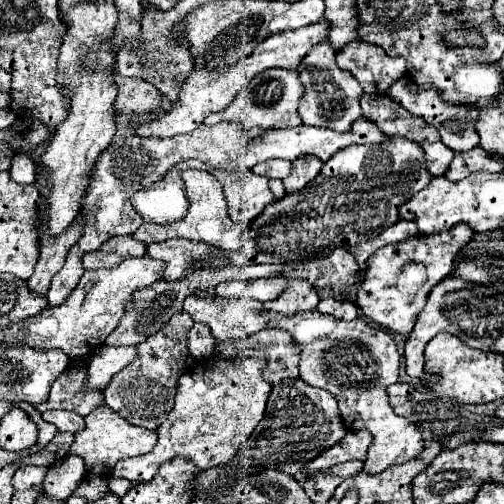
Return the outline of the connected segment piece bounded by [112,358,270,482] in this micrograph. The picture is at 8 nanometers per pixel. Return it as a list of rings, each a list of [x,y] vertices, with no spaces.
[[[206,358],[188,368],[178,378],[174,408],[162,426],[156,428],[158,442],[154,450],[150,454],[120,460],[114,466],[112,476],[132,482],[150,482],[164,462],[178,456],[192,460],[198,468],[228,462],[264,416],[266,400],[270,396],[270,384],[262,378],[264,366],[266,362],[258,358],[242,358],[238,362]]]

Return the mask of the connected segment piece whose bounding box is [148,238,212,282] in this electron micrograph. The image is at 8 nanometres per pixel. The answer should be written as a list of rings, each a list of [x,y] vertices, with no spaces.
[[[164,240],[164,242],[152,242],[148,244],[148,256],[156,260],[164,260],[164,280],[176,282],[182,272],[198,258],[204,258],[206,252],[210,252],[212,246],[204,242],[192,242],[192,240]]]

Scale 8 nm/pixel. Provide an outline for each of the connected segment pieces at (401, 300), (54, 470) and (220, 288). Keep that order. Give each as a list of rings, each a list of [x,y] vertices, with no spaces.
[[[458,224],[456,228],[450,228],[440,234],[420,234],[376,250],[368,260],[366,280],[358,290],[356,298],[362,316],[392,330],[394,334],[408,338],[418,312],[426,304],[428,292],[450,274],[454,254],[462,246],[466,246],[472,236],[474,232],[466,224]]]
[[[64,456],[58,464],[48,468],[44,480],[44,494],[46,498],[67,500],[87,475],[84,462],[78,456]]]
[[[258,278],[246,282],[222,282],[214,288],[218,296],[224,298],[254,298],[254,300],[276,300],[286,288],[286,278]]]

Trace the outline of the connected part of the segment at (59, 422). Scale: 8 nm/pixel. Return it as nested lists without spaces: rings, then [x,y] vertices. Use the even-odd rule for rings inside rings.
[[[48,410],[42,414],[42,418],[50,424],[54,424],[58,431],[78,431],[84,428],[84,417],[78,416],[76,412],[66,412],[66,410]]]

